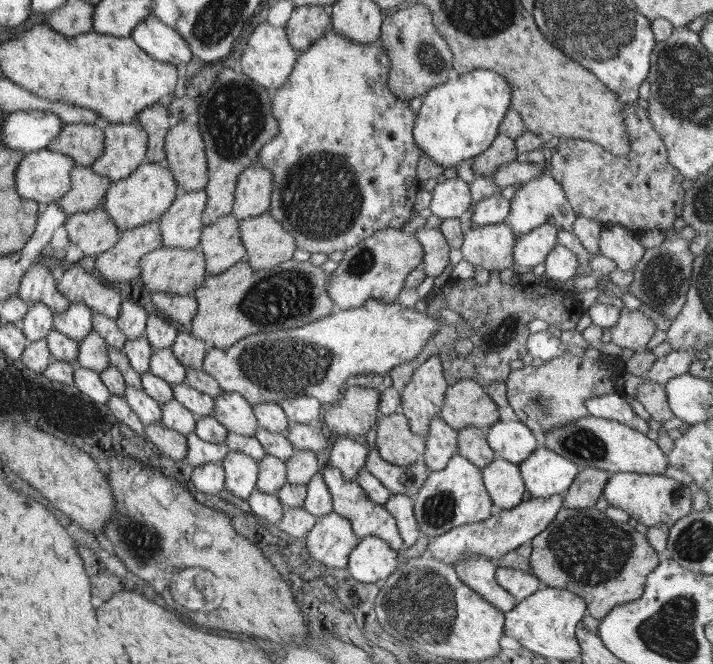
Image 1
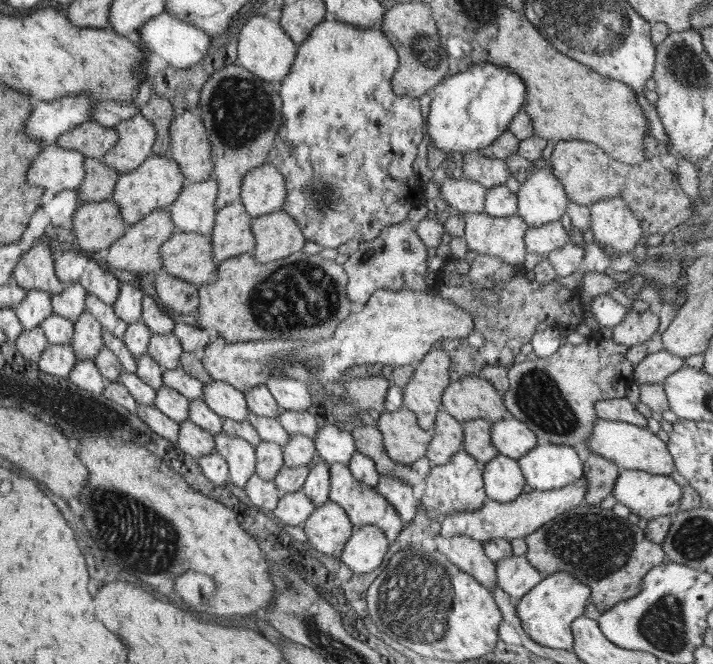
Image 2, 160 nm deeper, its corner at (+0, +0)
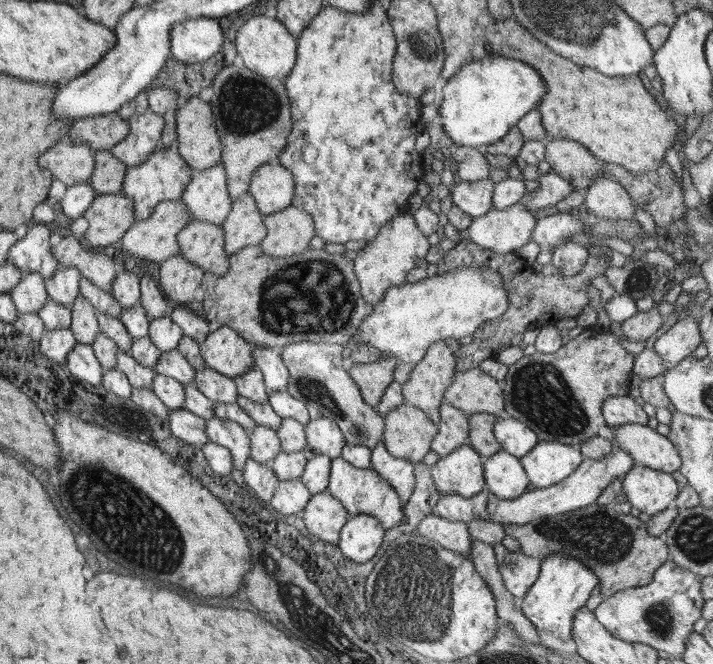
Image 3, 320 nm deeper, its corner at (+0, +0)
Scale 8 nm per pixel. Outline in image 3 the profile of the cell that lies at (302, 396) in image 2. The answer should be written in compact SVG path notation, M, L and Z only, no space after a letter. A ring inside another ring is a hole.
M253 345L255 345L253 350L255 365L263 374L267 390L286 391L289 372L282 360L280 349L268 345Z

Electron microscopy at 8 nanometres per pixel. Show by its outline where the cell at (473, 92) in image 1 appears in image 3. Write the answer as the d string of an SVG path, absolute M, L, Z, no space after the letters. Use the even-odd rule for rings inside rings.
M486 55L478 60L470 61L443 84L438 87L439 118L443 129L454 143L464 147L484 149L490 143L497 143L506 136L513 126L532 109L538 108L543 96L547 93L547 86L540 73L521 60L492 57Z

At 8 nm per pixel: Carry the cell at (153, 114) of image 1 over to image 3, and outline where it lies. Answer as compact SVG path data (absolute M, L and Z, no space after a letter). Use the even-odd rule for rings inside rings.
M154 88L149 91L148 110L164 117L166 127L163 131L160 144L163 142L177 142L176 140L176 100L178 94L174 90Z

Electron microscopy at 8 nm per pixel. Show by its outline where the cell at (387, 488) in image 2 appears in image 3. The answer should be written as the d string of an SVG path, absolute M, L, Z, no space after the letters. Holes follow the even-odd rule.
M383 442L371 449L372 468L388 481L399 494L401 504L408 502L415 489L414 464L410 461L393 457Z

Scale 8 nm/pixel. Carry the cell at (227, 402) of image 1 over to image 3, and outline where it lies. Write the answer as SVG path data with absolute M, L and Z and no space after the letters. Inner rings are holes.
M206 366L195 371L194 383L196 388L215 403L236 402L239 392L235 379L224 376L217 370Z

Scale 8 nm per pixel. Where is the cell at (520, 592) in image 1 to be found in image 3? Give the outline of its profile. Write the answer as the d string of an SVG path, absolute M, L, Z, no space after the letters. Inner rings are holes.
M496 546L498 567L504 586L513 594L513 604L521 611L521 604L528 589L536 582L541 569L539 558L524 554L522 550L506 552L502 546Z

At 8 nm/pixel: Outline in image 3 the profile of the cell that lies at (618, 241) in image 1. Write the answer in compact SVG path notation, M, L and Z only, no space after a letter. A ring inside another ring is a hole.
M602 174L590 184L585 204L594 219L610 218L636 222L633 200L612 176Z

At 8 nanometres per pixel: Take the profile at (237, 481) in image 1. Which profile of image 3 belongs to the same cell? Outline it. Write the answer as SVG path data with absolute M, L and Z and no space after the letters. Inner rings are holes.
M216 415L207 420L205 426L208 440L225 446L230 450L233 466L243 470L246 460L251 457L250 439L243 426L228 419L219 419Z

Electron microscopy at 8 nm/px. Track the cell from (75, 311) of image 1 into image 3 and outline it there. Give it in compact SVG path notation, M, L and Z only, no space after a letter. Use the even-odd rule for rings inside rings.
M75 266L60 268L45 280L49 299L70 308L74 300L80 296L81 272Z

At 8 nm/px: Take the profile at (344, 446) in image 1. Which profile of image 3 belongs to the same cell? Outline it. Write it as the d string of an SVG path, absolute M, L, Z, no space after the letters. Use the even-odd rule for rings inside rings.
M310 418L305 426L307 444L315 453L328 456L331 460L342 456L341 450L347 444L341 428L330 418Z

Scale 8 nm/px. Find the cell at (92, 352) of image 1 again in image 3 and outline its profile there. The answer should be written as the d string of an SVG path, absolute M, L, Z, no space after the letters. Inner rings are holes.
M78 296L71 309L71 325L69 328L74 333L75 339L80 344L91 345L99 333L98 311L84 296Z

